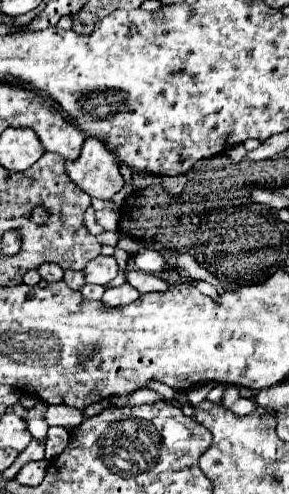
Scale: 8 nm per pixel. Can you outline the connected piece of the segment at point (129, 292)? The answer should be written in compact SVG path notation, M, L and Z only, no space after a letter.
M124 282L122 286L106 288L106 292L104 292L104 296L102 296L102 302L104 302L106 306L118 308L118 306L126 306L126 304L134 302L138 296L140 296L140 292L138 292L136 288L132 288L128 282Z

